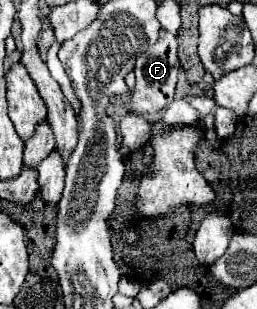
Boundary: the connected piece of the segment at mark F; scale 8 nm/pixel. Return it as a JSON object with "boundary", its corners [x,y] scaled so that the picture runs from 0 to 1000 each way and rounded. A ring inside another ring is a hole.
{"boundary":[[[630,91],[615,136],[599,149],[584,149],[553,181],[537,181],[529,214],[521,214],[529,278],[506,291],[498,337],[490,337],[498,362],[607,369],[607,362],[638,356],[677,324],[677,291],[685,291],[685,265],[693,265],[693,233],[700,233],[685,149],[693,149],[685,117]]]}

